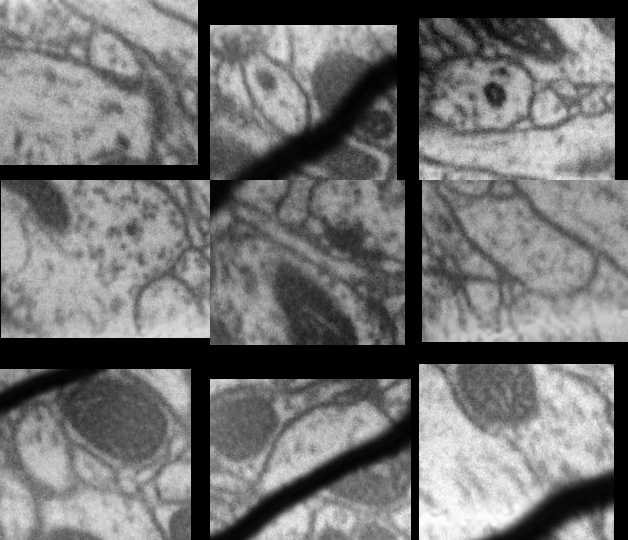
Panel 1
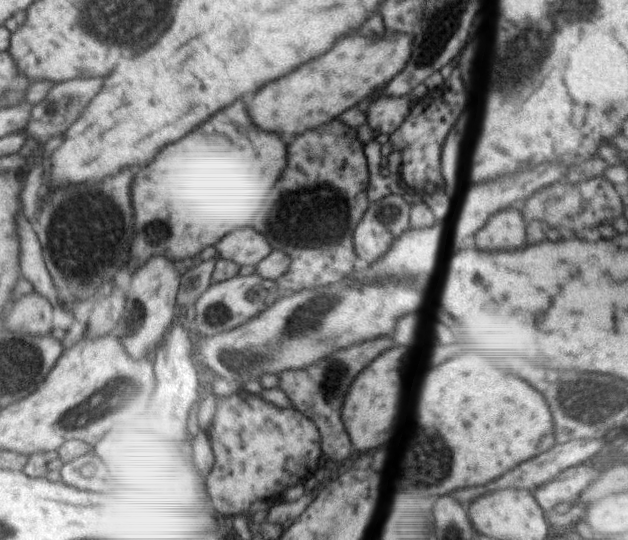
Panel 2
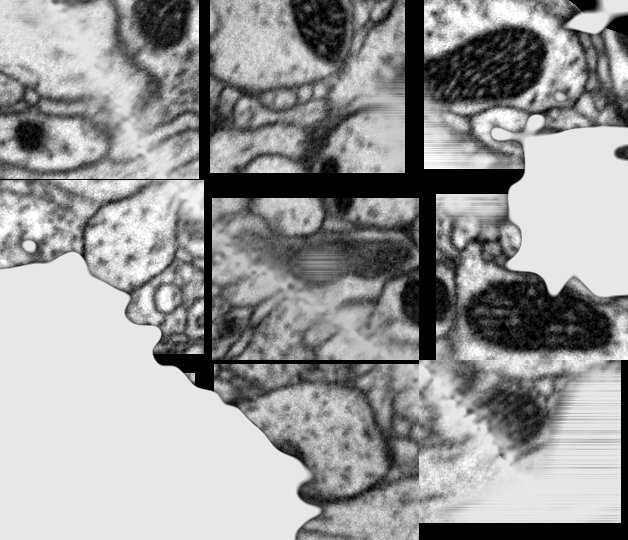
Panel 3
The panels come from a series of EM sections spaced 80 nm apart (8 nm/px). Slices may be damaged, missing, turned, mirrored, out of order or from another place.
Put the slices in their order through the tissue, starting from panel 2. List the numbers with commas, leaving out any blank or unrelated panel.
2, 1, 3

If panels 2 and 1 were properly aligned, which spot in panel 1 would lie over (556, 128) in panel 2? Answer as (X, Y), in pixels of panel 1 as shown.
(34, 303)

